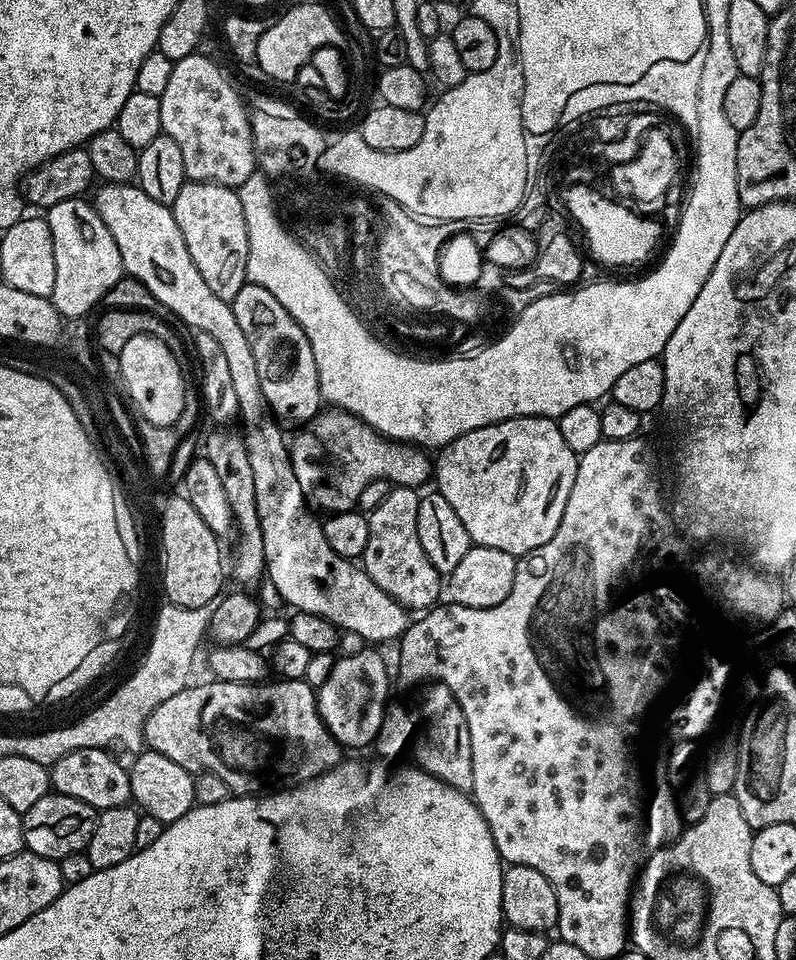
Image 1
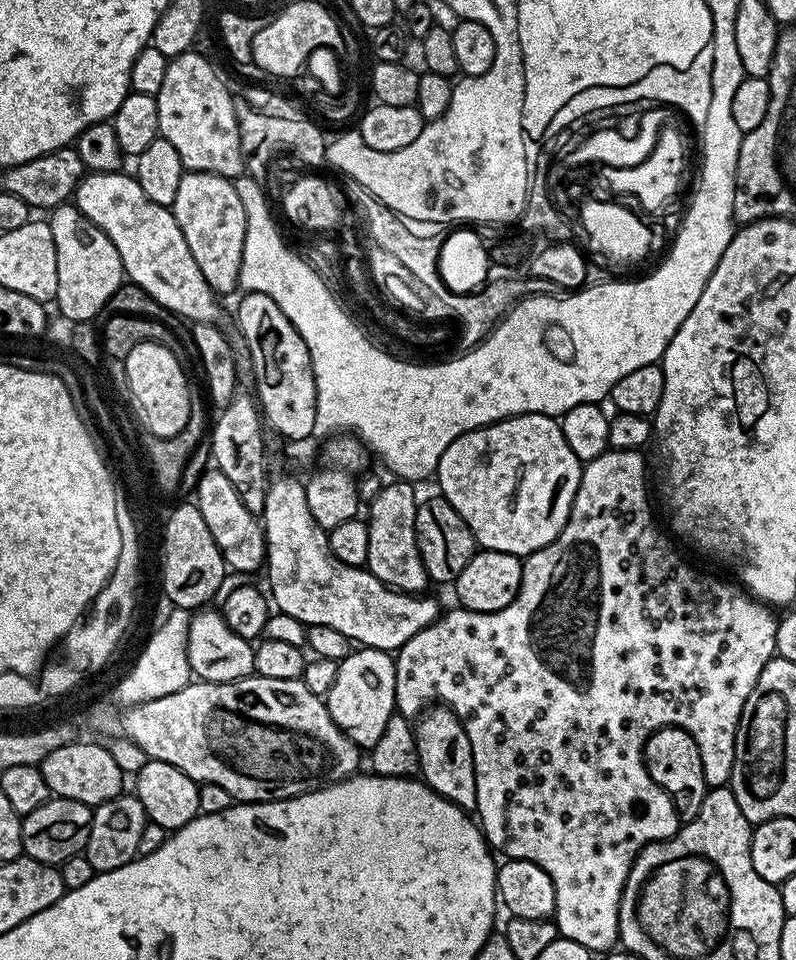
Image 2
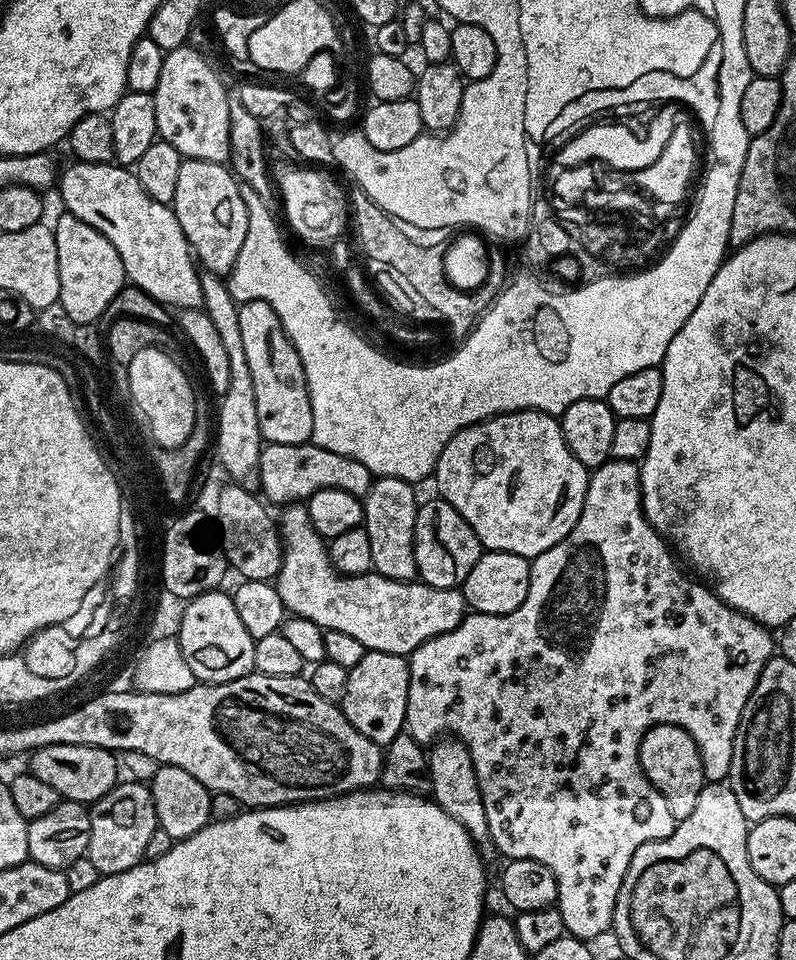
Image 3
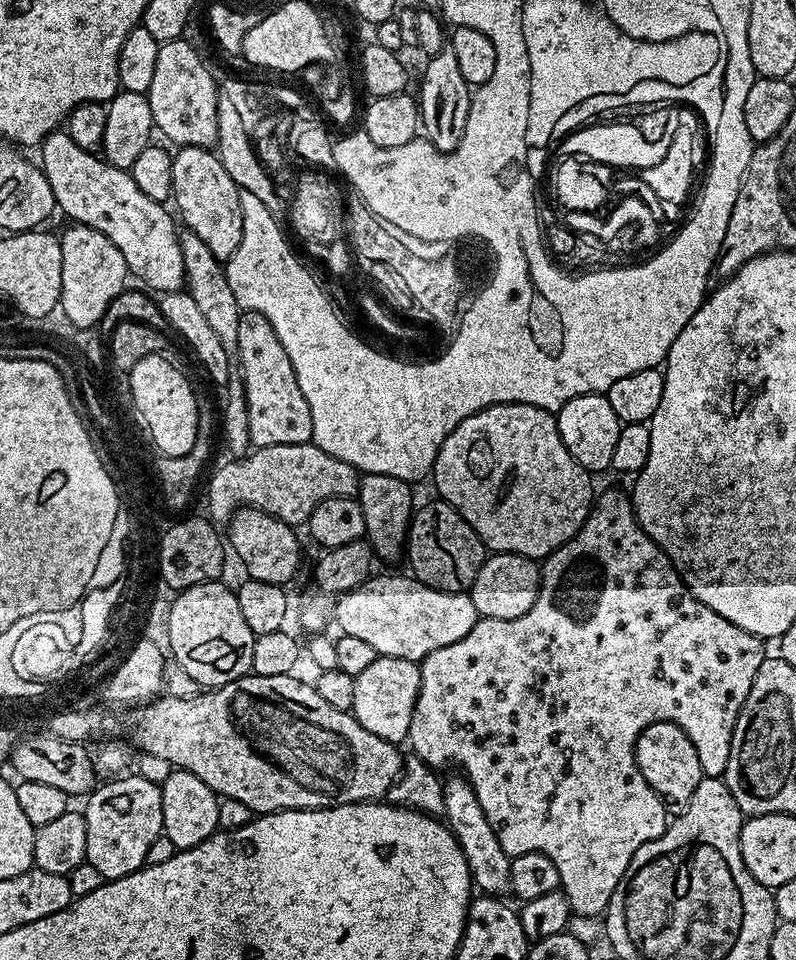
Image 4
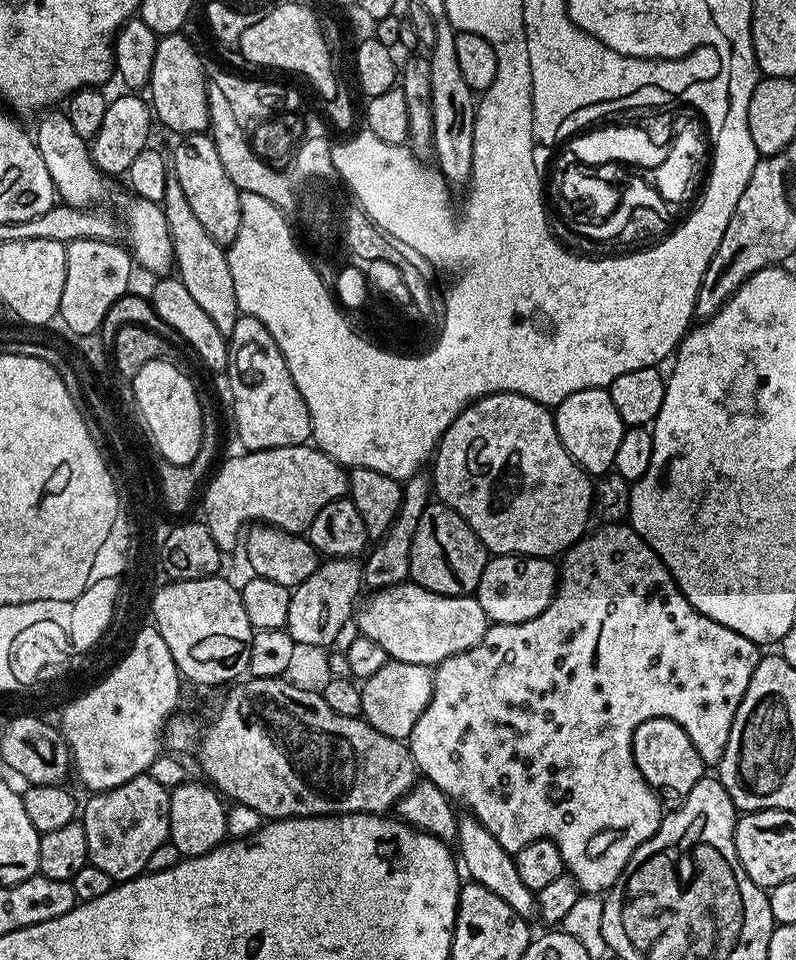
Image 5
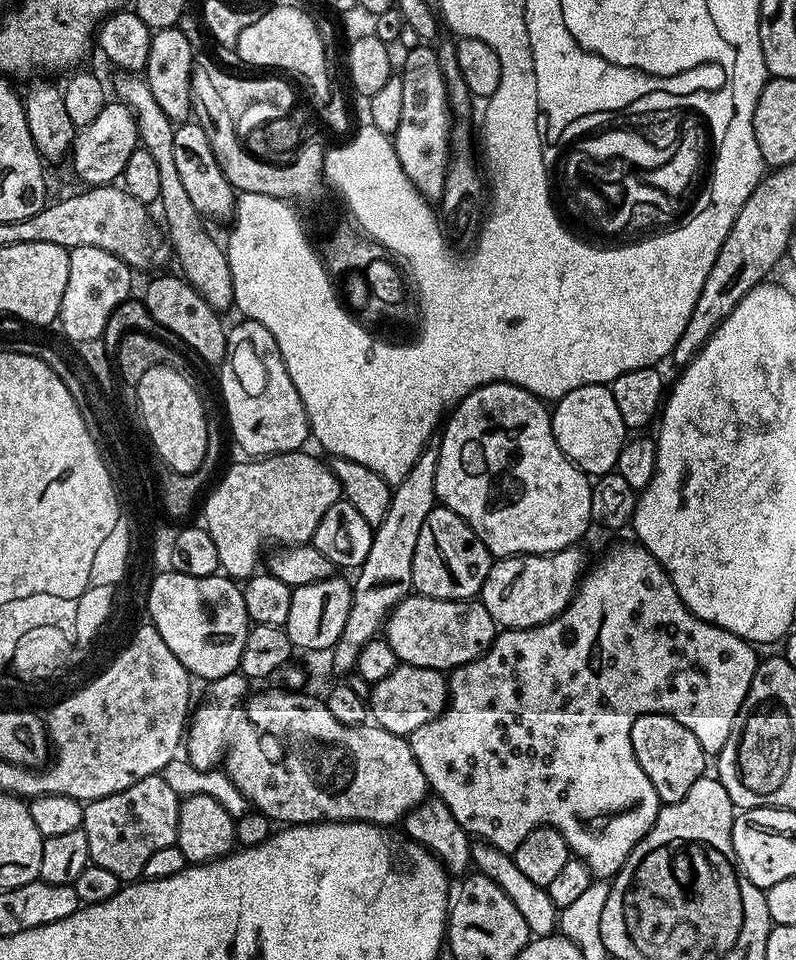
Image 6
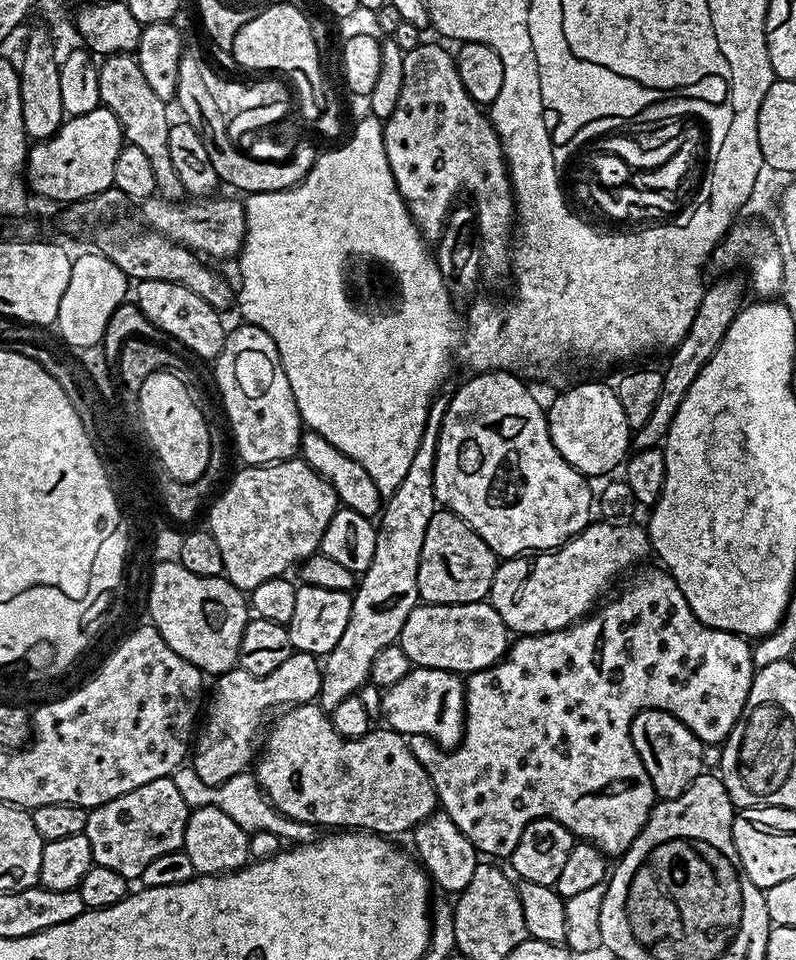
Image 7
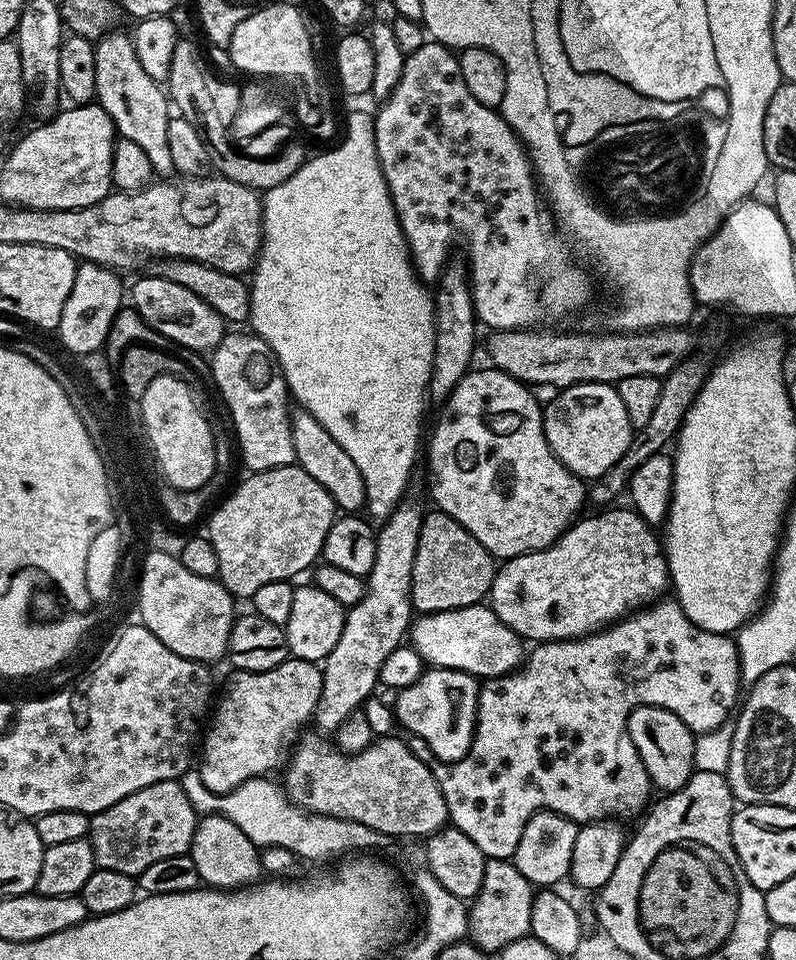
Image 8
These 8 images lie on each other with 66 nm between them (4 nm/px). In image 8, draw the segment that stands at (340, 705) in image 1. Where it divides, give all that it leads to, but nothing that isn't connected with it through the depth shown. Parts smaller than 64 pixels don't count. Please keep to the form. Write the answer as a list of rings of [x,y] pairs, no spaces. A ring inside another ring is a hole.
[[[429,667],[418,678],[418,682],[414,682],[414,686],[399,689],[395,696],[395,719],[398,721],[399,727],[404,727],[405,733],[422,738],[422,742],[426,742],[426,746],[430,746],[435,759],[453,764],[470,750],[472,739],[476,733],[476,711],[478,710],[478,698],[480,697],[480,684],[477,677],[453,668]]]

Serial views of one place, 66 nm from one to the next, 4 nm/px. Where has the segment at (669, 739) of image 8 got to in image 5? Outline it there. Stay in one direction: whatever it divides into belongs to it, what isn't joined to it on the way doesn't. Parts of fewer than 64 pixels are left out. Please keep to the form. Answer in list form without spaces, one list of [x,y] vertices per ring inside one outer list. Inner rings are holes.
[[[650,718],[634,730],[634,762],[652,791],[668,806],[679,806],[706,774],[706,765],[686,728],[666,718]]]

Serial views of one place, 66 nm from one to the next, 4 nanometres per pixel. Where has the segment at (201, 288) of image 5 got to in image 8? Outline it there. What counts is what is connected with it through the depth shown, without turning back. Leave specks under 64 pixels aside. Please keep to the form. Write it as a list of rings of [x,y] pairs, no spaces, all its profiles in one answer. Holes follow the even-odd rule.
[[[113,30],[101,40],[95,41],[96,53],[94,54],[94,86],[96,87],[95,103],[110,114],[112,124],[115,126],[117,133],[123,139],[136,143],[140,149],[146,153],[146,158],[150,158],[150,166],[153,173],[160,178],[168,178],[173,175],[174,169],[172,159],[170,158],[170,142],[166,138],[168,121],[170,119],[170,100],[162,87],[161,81],[150,78],[146,74],[142,62],[138,62],[138,54],[132,45],[132,37],[127,31]]]

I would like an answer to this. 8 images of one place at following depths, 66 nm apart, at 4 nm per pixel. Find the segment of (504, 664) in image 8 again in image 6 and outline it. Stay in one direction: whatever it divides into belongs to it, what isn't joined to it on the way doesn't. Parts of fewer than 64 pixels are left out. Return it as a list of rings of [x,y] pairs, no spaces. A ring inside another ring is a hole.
[[[409,594],[389,612],[386,621],[386,639],[399,663],[441,670],[478,659],[492,645],[497,631],[486,606],[475,599],[439,600]]]

